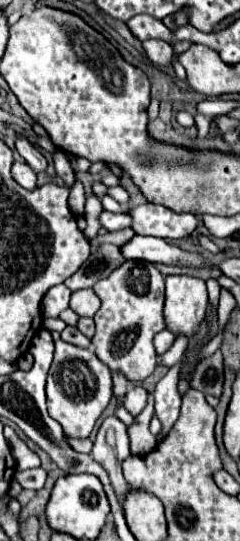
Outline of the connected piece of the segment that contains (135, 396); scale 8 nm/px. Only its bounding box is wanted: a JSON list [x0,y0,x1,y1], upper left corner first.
[125,385,149,417]

